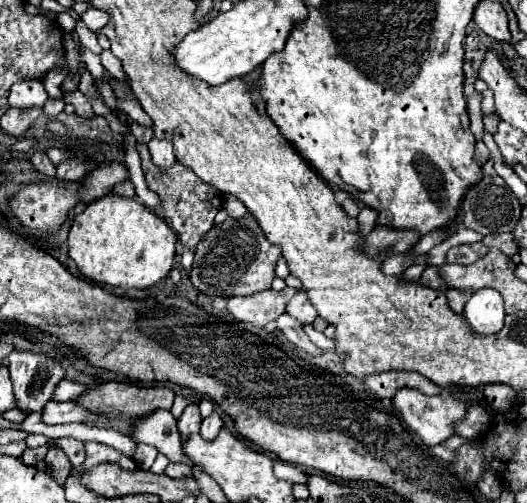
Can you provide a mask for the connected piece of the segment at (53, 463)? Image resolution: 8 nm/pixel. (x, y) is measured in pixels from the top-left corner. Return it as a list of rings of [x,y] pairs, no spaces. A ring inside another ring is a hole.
[[[51,446],[49,452],[47,452],[47,456],[45,456],[45,460],[53,468],[53,478],[63,486],[65,478],[67,478],[67,472],[71,470],[71,462],[65,456],[65,452],[61,452],[61,448],[57,448],[57,446]]]

